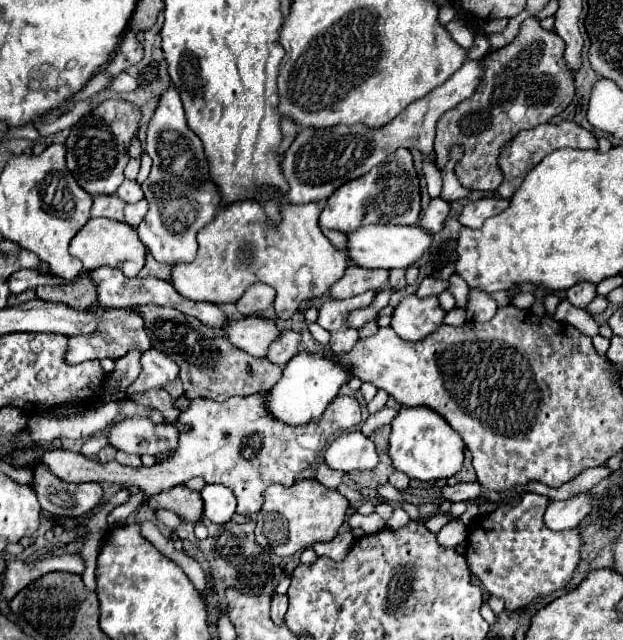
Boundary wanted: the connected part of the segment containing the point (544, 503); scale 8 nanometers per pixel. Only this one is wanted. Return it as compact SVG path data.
M526 493L518 505L510 507L510 505L500 505L490 517L476 519L470 527L468 527L468 567L470 571L480 579L484 591L492 597L500 597L506 603L508 611L516 611L524 605L528 605L534 597L538 595L546 595L546 593L554 593L558 589L564 589L568 585L568 581L572 579L572 573L578 565L580 559L580 547L582 547L582 539L578 529L570 529L570 531L550 531L544 525L544 511L548 507L548 497L538 495L538 493Z

